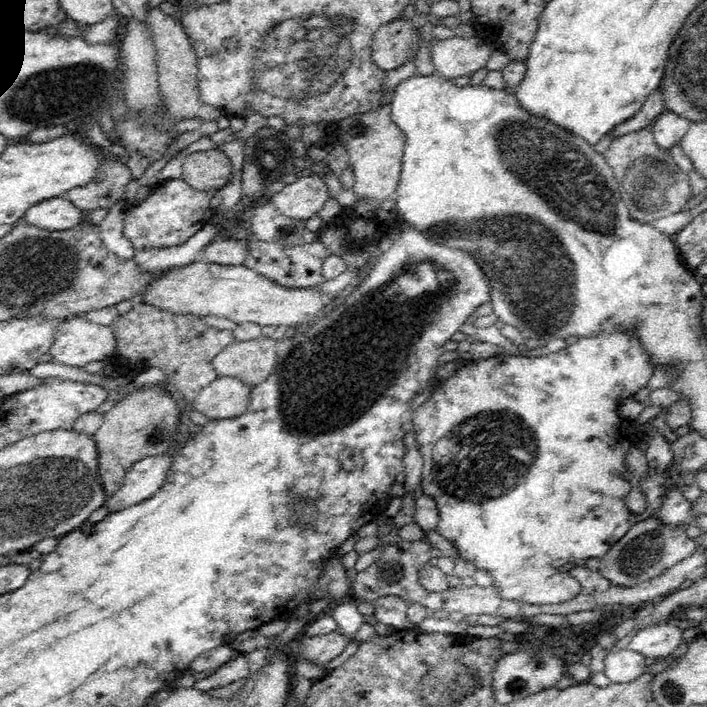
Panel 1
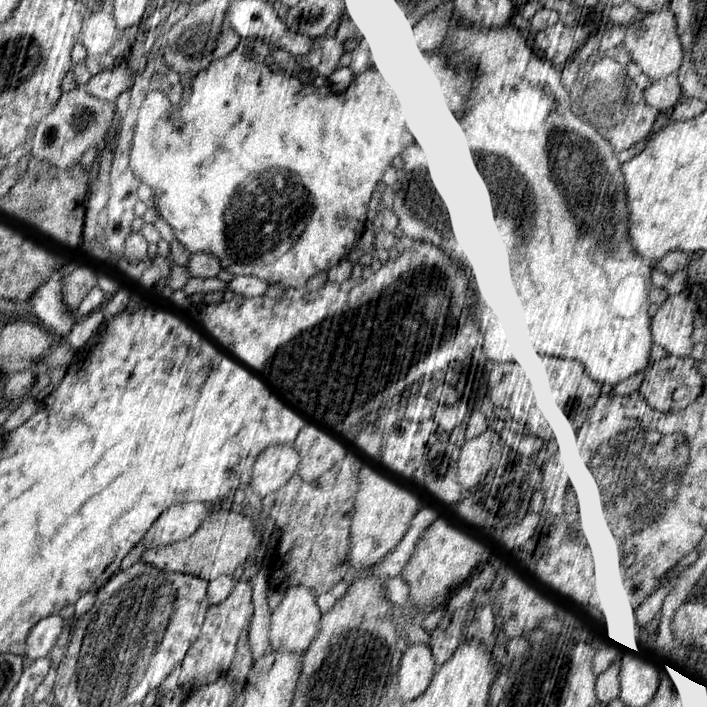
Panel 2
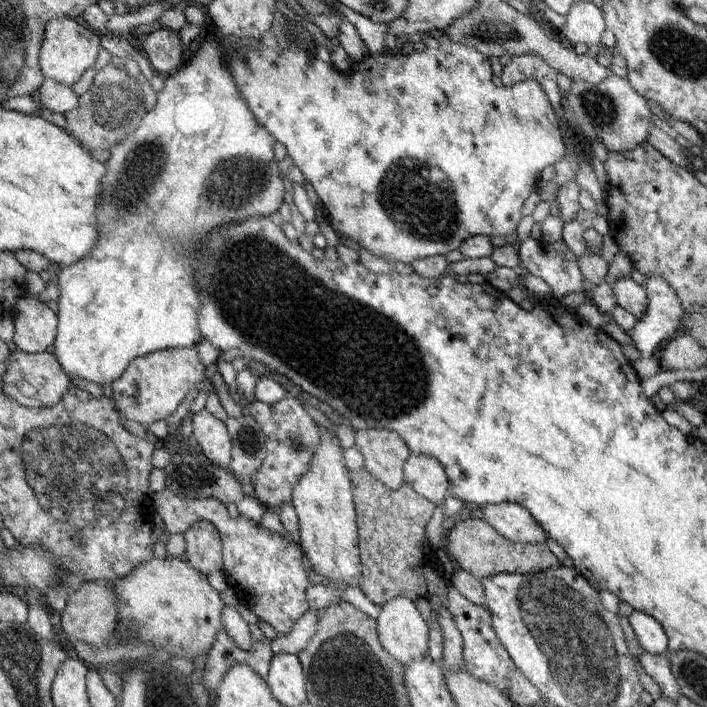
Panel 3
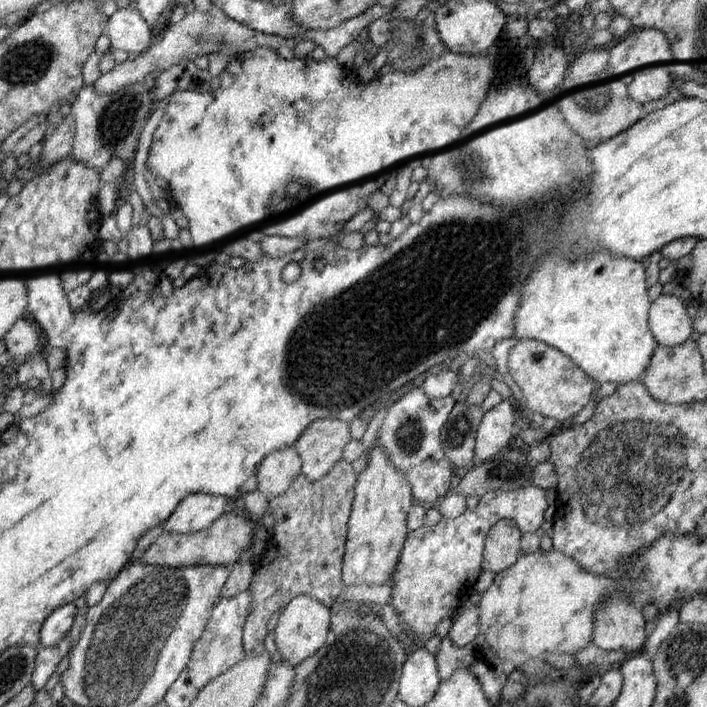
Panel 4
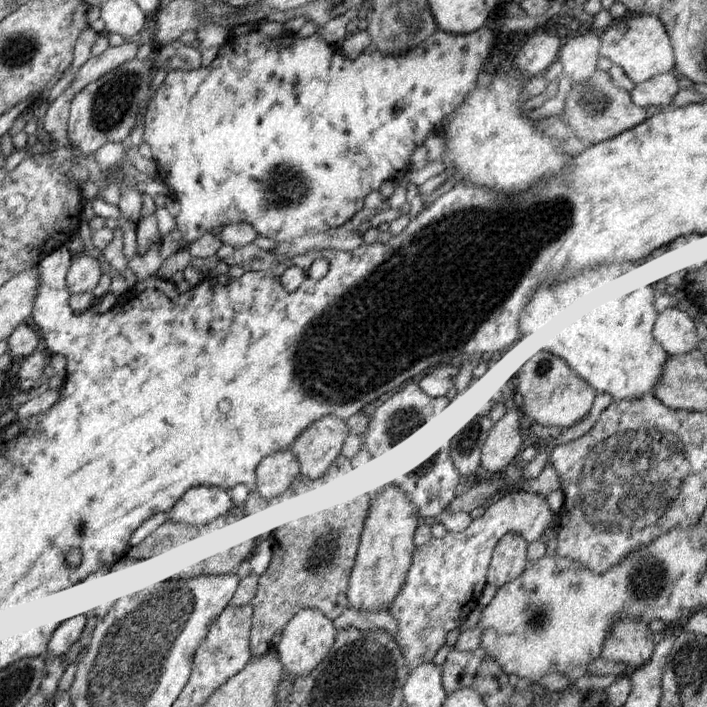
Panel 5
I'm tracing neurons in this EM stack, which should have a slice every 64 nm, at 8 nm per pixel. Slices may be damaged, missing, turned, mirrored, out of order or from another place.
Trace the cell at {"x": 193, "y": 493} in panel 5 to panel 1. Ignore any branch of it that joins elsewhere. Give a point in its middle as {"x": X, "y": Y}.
{"x": 144, "y": 477}

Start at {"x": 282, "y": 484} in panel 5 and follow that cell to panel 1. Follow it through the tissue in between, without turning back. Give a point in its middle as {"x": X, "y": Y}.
{"x": 226, "y": 396}

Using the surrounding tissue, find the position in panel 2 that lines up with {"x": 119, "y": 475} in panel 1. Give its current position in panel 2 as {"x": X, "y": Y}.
{"x": 170, "y": 551}

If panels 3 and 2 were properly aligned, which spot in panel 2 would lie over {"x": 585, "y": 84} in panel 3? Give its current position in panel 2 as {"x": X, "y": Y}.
{"x": 102, "y": 99}

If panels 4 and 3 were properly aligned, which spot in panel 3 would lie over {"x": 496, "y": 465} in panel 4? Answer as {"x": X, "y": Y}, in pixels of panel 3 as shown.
{"x": 209, "y": 470}

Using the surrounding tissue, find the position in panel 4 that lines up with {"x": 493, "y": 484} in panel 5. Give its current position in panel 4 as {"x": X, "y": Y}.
{"x": 487, "y": 471}

